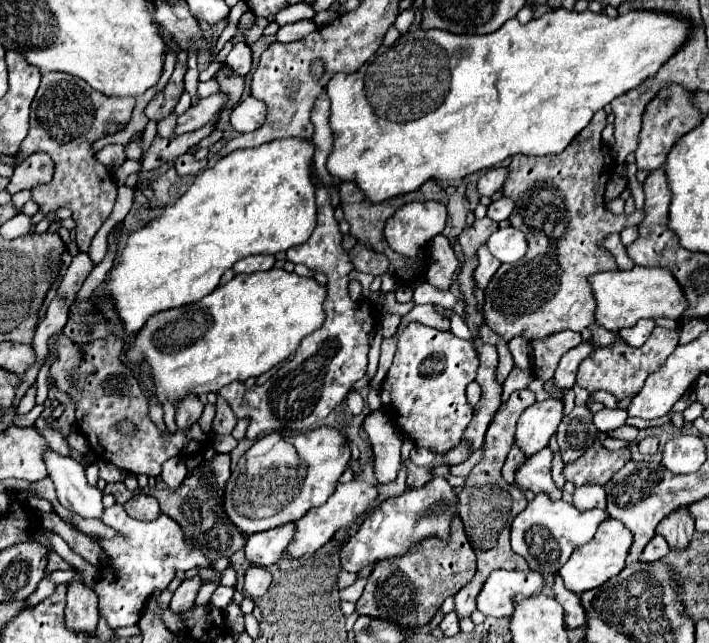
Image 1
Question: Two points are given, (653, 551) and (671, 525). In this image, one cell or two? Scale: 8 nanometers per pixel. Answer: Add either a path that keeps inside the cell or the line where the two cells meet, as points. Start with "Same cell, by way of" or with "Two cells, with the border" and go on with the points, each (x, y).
Two cells, with the border (656, 534), (662, 535), (667, 540), (670, 550)

